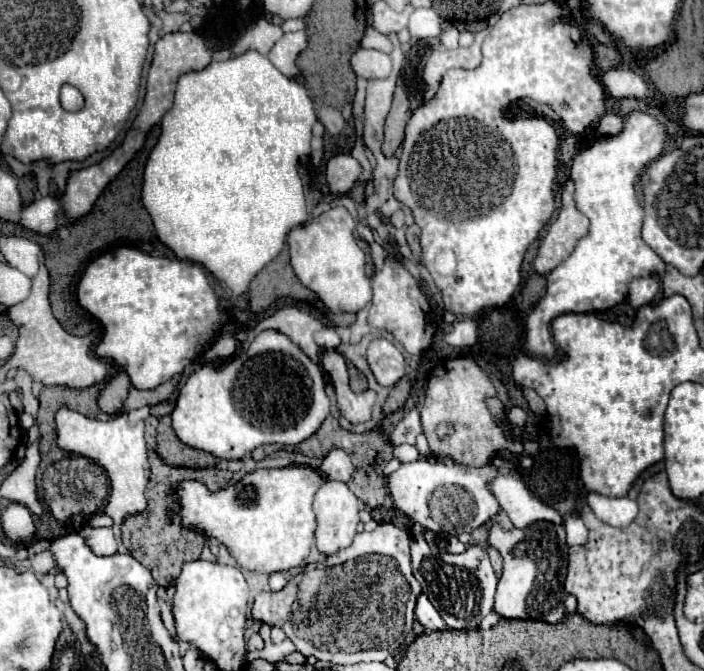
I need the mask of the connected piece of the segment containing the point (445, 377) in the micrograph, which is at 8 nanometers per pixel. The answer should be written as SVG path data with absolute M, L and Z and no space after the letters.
M453 358L453 360L445 360L441 362L433 374L429 376L427 382L427 394L425 394L425 404L421 408L421 422L423 422L423 432L427 436L427 442L433 450L435 456L451 456L463 464L475 464L475 466L483 466L489 464L491 458L501 452L501 450L509 450L511 454L519 456L523 452L523 444L521 440L509 436L507 428L497 422L487 406L489 398L495 398L497 390L489 378L489 374L485 370L481 370L475 360L471 358Z

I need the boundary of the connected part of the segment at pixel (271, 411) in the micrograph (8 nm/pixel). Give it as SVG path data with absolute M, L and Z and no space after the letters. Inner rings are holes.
M265 330L261 332L249 352L241 352L219 368L201 366L187 378L179 390L175 410L171 414L173 428L179 440L191 448L205 450L217 458L239 460L259 446L267 444L299 444L327 418L327 394L323 372L319 364L311 362L287 336ZM259 376L265 376L263 390ZM235 378L249 378L249 390L235 392ZM249 394L249 402L235 400Z

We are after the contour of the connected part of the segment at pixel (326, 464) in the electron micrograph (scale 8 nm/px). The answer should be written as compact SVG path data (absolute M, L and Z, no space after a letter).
M343 450L329 452L323 458L323 464L319 466L319 470L327 480L341 480L341 482L347 482L355 472L353 464L349 462L349 456Z

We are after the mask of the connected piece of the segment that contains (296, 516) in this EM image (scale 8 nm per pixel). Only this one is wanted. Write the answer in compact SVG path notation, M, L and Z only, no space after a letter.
M287 466L287 468L273 468L273 470L257 470L247 474L235 486L229 486L219 492L209 492L201 486L201 482L181 482L175 494L179 496L179 516L187 528L203 528L207 536L215 536L223 542L231 556L243 566L245 570L257 574L273 574L301 566L301 562L309 556L311 546L315 544L315 512L311 508L313 496L323 484L323 476L313 468L305 466Z

